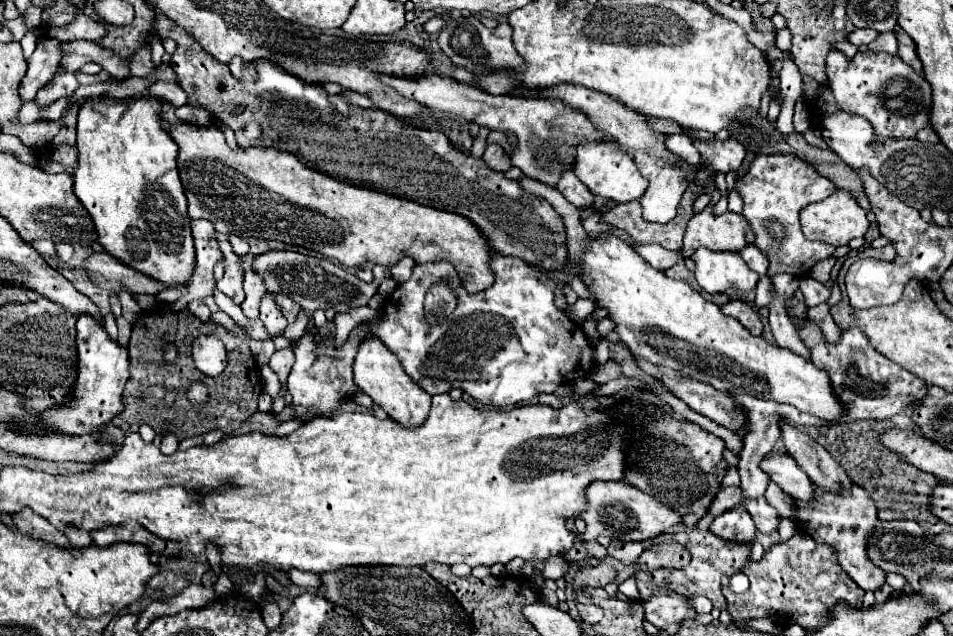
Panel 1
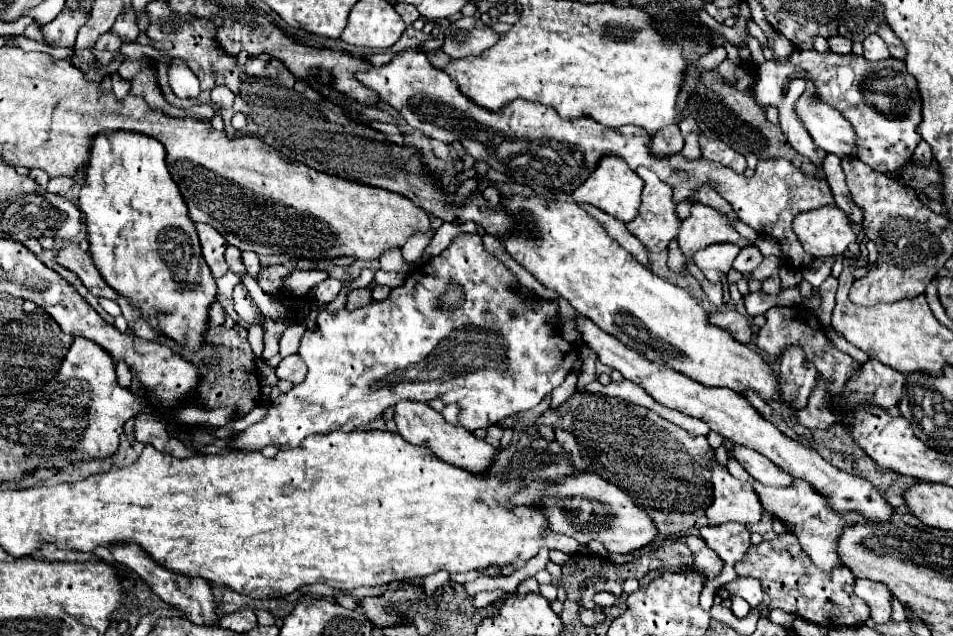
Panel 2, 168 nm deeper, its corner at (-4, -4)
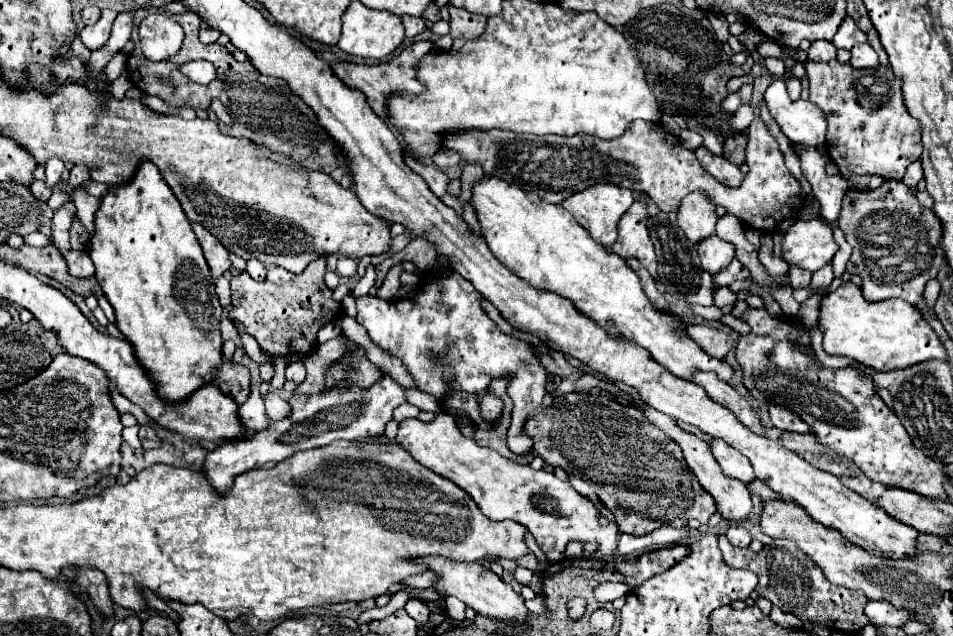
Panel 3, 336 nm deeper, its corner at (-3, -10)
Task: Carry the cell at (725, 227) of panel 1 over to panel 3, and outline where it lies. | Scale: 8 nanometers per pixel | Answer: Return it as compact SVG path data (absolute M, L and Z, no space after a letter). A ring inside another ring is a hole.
M693 191L681 199L677 223L691 239L691 243L699 243L701 239L715 233L715 205L707 195L703 195L703 191Z

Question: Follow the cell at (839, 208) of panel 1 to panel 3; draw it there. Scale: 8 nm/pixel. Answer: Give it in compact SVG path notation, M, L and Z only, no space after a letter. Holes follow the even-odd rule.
M819 219L795 221L781 243L781 257L789 265L817 271L827 265L837 253L837 243L829 225Z

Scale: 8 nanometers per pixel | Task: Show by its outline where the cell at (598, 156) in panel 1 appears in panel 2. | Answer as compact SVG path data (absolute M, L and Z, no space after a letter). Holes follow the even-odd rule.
M602 157L596 165L596 169L590 173L590 177L574 191L574 201L576 203L590 203L596 205L598 209L604 209L606 213L614 215L620 221L632 221L640 209L642 203L642 189L644 189L644 181L640 181L640 177L636 175L636 171L628 169L626 161L622 157Z

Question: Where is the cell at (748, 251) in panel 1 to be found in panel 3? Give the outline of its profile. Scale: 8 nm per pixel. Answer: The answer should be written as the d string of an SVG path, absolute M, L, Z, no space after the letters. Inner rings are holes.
M733 259L723 271L713 275L713 279L715 279L715 285L721 287L721 285L731 285L737 279L749 279L749 275L747 275L747 269L737 259Z

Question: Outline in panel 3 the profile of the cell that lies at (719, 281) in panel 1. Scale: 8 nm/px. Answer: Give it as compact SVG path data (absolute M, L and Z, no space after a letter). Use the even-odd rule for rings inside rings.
M717 235L701 239L697 245L697 251L699 251L699 259L701 259L703 269L711 275L719 273L735 257L735 247L723 239L719 239Z

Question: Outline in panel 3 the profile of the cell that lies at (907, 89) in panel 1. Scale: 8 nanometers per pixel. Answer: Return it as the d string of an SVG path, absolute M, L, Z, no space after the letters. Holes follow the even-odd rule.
M837 59L833 61L827 61L827 63L805 63L805 69L807 69L807 77L809 77L809 101L815 103L815 107L819 107L827 119L827 153L829 157L833 159L833 163L839 167L839 173L849 179L851 175L879 175L883 179L901 179L905 175L905 169L917 161L921 157L921 151L923 151L923 145L921 145L921 125L917 119L913 119L907 109L903 107L903 97L901 97L901 83L899 79L893 75L893 71L889 67L875 67L875 69L867 69L867 71L859 71L859 69L853 69L849 63L839 63Z

